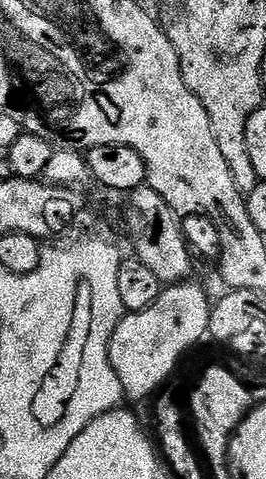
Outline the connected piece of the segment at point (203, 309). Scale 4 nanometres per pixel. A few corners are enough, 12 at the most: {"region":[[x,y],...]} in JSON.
{"region":[[167,285],[122,317],[110,363],[127,399],[149,399],[207,337],[212,298]]}

